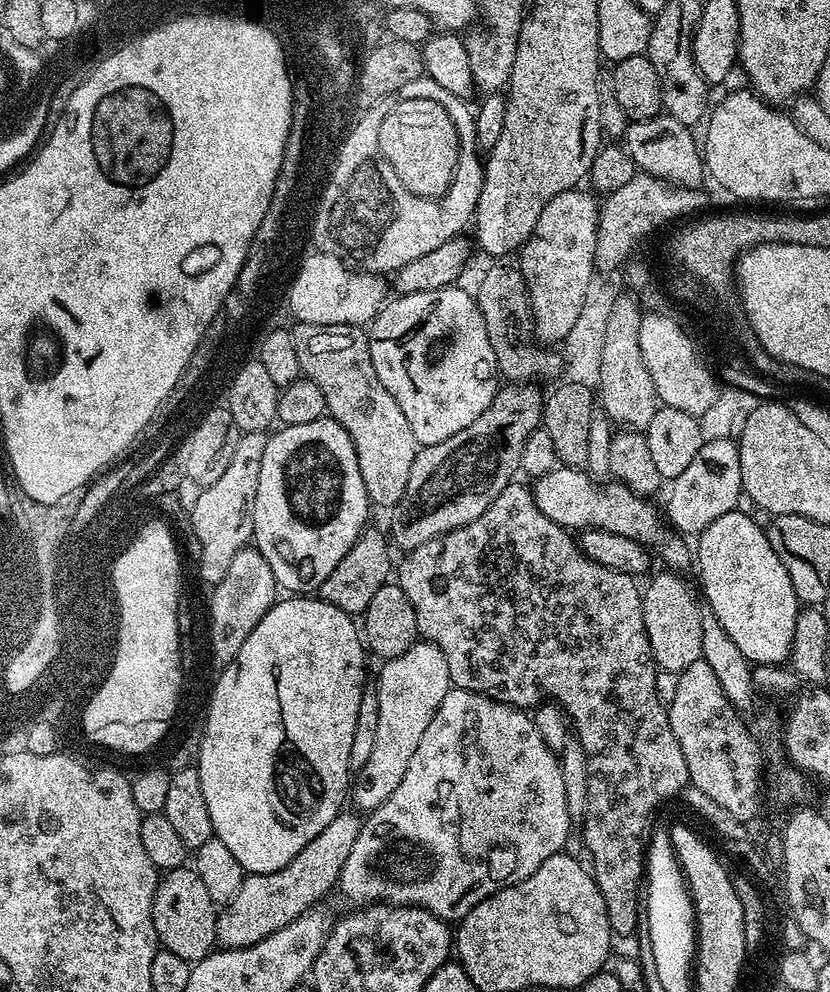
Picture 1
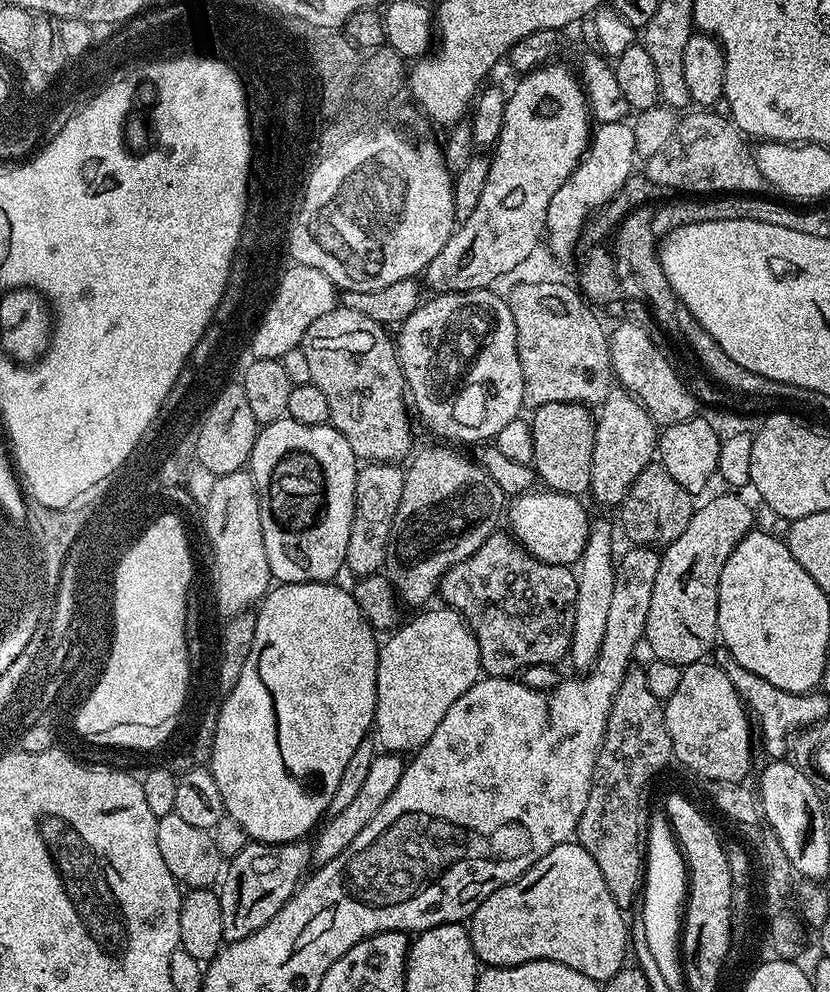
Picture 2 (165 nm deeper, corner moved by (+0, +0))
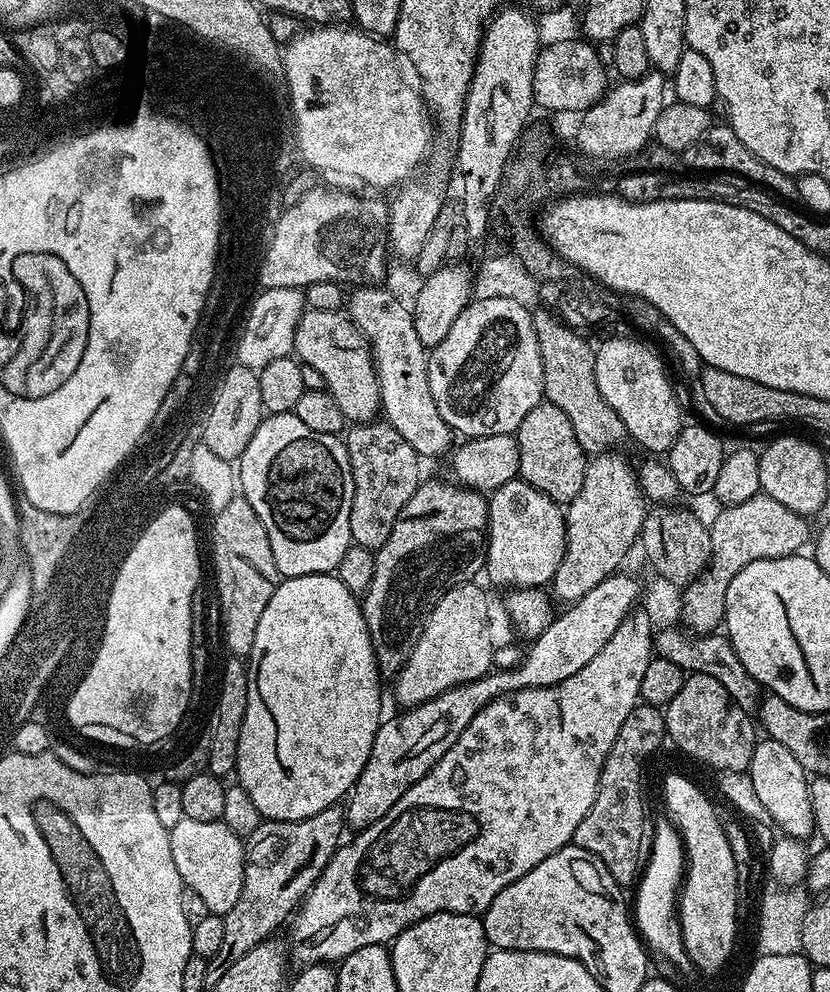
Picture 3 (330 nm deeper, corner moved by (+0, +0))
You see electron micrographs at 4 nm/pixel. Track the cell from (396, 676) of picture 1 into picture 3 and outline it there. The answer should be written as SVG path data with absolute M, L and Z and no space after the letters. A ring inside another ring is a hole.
M469 582L455 584L453 588L434 606L422 634L418 638L418 646L414 646L414 654L410 654L408 661L404 663L404 669L395 677L396 700L405 709L416 708L428 700L438 698L451 688L457 688L459 684L474 682L478 678L488 675L493 671L492 628L488 625L488 596L479 588L479 583Z

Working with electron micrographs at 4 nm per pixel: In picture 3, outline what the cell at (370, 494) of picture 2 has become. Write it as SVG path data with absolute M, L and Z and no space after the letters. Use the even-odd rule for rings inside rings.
M380 418L349 427L346 443L354 474L354 506L350 510L352 542L375 550L390 538L390 530L394 530L394 522L398 522L406 502L414 498L422 482L422 458L392 424Z

